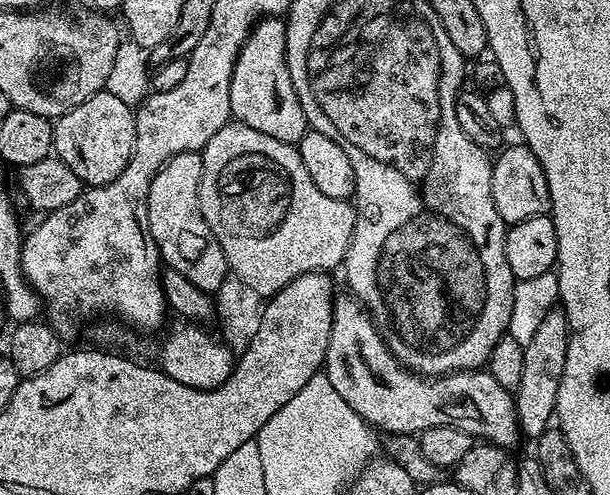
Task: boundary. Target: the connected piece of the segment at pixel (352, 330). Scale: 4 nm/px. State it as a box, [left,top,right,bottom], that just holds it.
[324,293,520,449]

